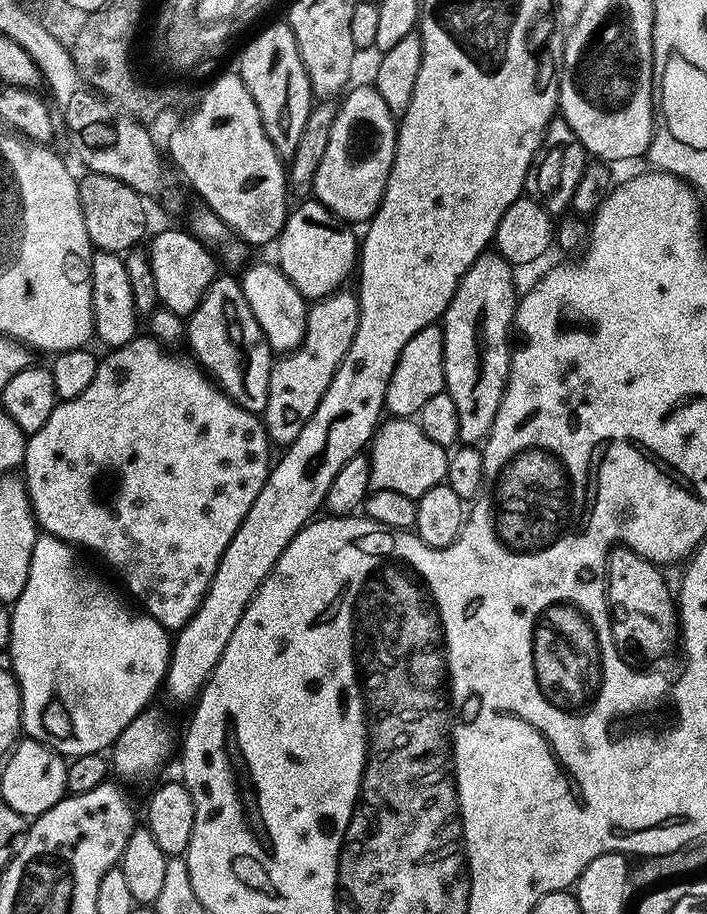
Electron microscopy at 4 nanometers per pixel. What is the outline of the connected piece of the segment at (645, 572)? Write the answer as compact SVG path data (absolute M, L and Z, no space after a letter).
M617 546L608 554L606 599L612 618L612 638L617 649L637 648L648 658L676 652L678 648L678 604L674 592L664 581L661 565L625 548Z

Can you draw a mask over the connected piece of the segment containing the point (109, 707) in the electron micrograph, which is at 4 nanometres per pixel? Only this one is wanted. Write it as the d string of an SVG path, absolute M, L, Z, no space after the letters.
M47 534L37 535L34 550L30 554L30 578L27 578L25 590L10 608L12 629L10 630L10 642L6 649L7 655L12 655L10 671L20 687L20 722L23 731L31 739L42 742L65 758L111 749L115 740L122 734L122 730L151 705L148 703L151 702L152 695L156 691L161 691L162 685L165 683L173 643L170 639L169 629L163 628L153 616L147 615L135 607L132 609L128 604L123 604L119 594L106 581L99 580L76 555L78 555L77 549L73 545L67 544L65 540L59 540L57 536Z

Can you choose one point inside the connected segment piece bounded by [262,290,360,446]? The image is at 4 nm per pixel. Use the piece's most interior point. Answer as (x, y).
(298, 380)

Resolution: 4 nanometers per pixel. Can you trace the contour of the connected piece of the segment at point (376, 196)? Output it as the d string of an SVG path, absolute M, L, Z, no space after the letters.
M366 82L361 88L349 87L339 101L322 162L318 165L317 173L310 178L310 184L316 191L313 192L315 199L349 225L357 226L356 224L360 223L363 225L371 220L379 210L381 202L384 201L386 182L390 178L390 170L394 166L397 131L398 124L391 109L386 106L385 99L371 83Z

